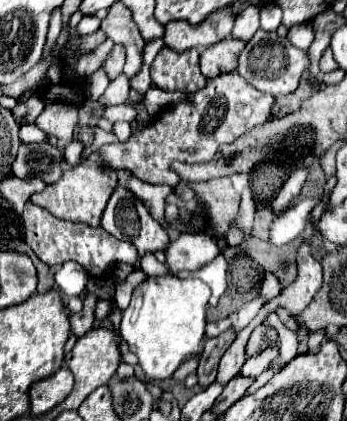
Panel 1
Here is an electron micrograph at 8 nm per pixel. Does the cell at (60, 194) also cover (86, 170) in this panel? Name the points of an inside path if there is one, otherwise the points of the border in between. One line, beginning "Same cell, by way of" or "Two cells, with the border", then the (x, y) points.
Same cell, by way of (71, 181)

